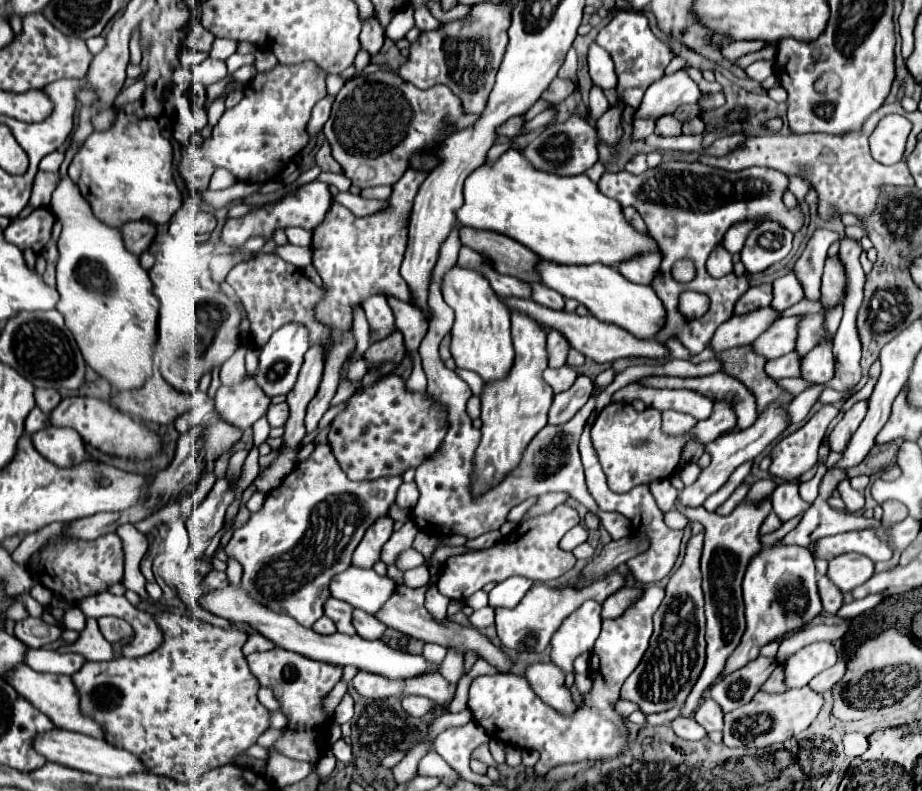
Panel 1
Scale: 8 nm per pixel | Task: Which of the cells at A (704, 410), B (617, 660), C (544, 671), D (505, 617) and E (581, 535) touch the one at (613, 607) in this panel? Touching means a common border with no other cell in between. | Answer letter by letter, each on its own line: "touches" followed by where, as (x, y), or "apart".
A: apart
B: touches (628, 608)
C: apart
D: touches (612, 594)
E: apart

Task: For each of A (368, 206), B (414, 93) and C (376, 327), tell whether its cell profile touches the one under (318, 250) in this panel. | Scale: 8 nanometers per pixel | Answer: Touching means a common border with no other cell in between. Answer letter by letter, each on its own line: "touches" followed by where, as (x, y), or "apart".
A: touches (355, 214)
B: touches (401, 176)
C: touches (372, 296)

